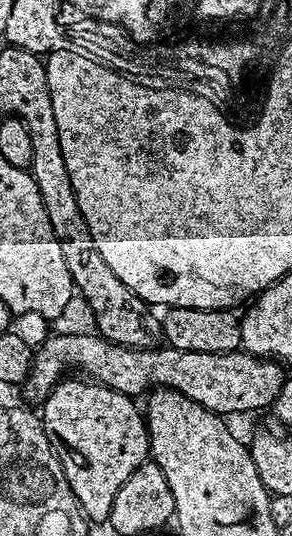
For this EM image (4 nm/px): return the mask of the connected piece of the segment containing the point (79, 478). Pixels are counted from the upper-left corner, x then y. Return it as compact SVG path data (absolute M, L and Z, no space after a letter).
M80 377L61 378L51 395L43 400L44 432L50 441L52 452L56 454L66 473L66 481L70 485L74 497L80 503L80 510L89 520L107 520L111 516L114 497L118 497L118 489L122 489L122 485L126 485L126 481L131 475L149 458L146 419L141 408L136 408L132 403L135 402L129 396L109 387L103 387L101 383L85 381Z

